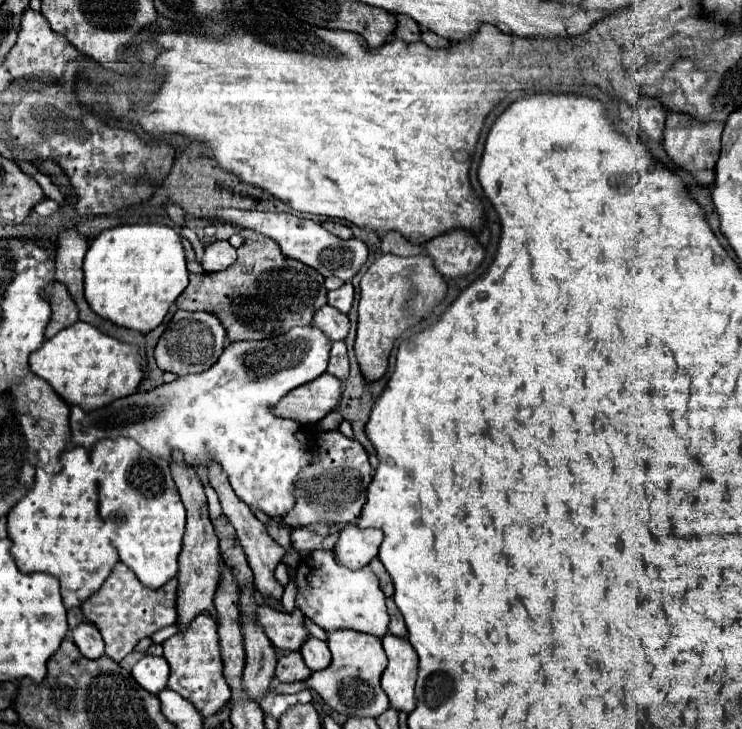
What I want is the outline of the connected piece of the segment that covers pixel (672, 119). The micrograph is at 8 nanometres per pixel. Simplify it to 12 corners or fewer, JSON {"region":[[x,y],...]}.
{"region":[[668,114],[664,150],[702,186],[714,182],[722,122]]}

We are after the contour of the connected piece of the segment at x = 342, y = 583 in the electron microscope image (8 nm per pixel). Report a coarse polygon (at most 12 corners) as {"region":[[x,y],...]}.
{"region":[[300,558],[296,608],[322,630],[388,632],[370,566]]}

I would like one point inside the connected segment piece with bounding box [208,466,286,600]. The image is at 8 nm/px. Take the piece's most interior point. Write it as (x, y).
(263, 554)

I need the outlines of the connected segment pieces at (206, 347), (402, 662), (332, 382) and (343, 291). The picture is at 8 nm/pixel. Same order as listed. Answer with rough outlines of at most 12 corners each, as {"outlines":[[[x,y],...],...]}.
{"outlines":[[[178,310],[154,358],[196,374],[214,366],[226,330],[212,312]],[[386,634],[382,688],[396,710],[414,708],[418,654]],[[332,374],[290,390],[274,414],[316,424],[342,398]],[[354,286],[328,292],[328,304],[348,312],[354,302]]]}

